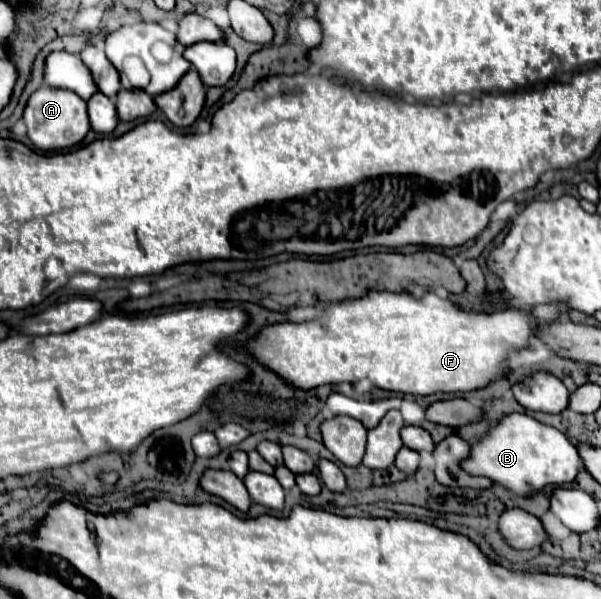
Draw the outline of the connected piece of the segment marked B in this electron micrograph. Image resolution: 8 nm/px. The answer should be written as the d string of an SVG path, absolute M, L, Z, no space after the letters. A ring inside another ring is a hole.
M510 413L482 441L472 443L472 459L464 461L464 469L472 475L490 477L494 483L504 485L514 493L530 495L530 491L540 491L544 485L574 481L580 463L578 449L562 431L544 425L526 413Z

